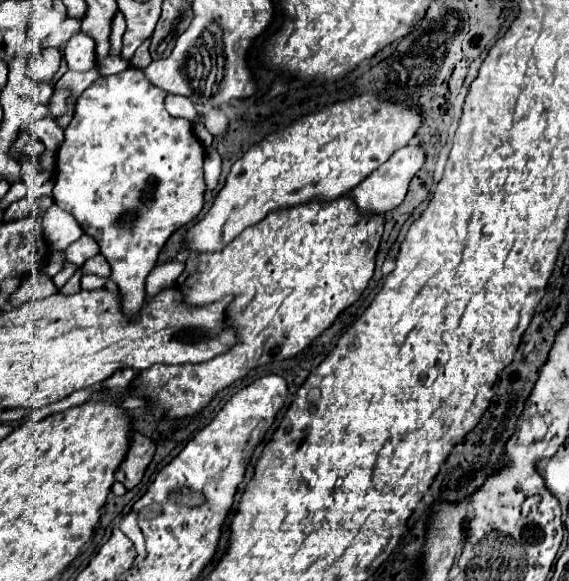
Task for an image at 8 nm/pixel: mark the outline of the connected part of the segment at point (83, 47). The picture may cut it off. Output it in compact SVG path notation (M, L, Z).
M81 30L71 36L71 40L65 46L65 60L69 70L75 72L87 72L95 68L97 64L97 52L95 52L95 40Z

